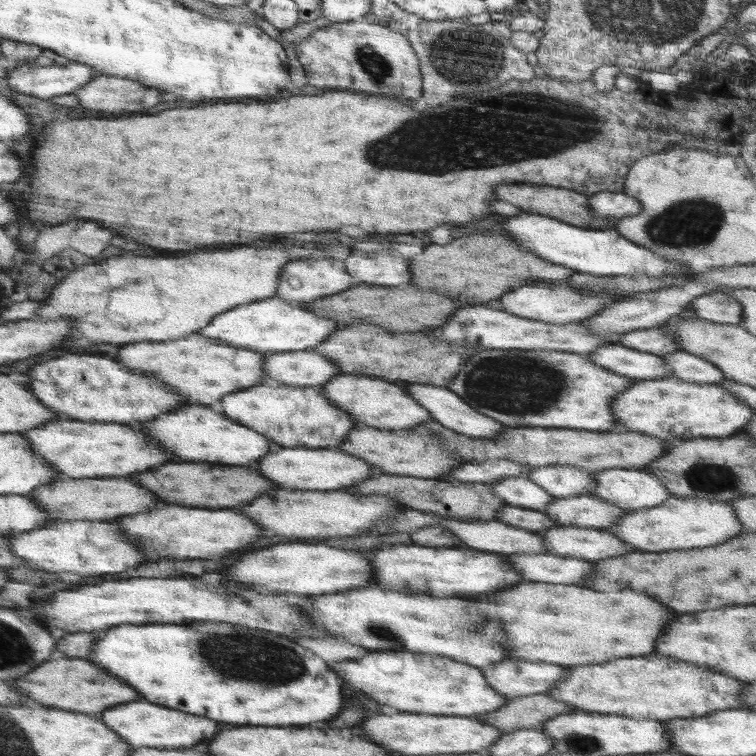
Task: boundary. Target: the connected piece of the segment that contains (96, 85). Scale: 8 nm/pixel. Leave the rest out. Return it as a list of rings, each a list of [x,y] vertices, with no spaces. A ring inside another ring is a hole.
[[[104,75],[74,92],[80,97],[80,105],[92,110],[108,110],[108,112],[138,112],[148,110],[164,102],[168,90],[150,88],[142,82],[130,77]]]

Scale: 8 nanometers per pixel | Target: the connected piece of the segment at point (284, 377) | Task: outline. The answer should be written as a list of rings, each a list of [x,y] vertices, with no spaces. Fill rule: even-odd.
[[[313,349],[270,353],[265,356],[265,376],[269,383],[292,386],[324,385],[341,374],[337,362]]]

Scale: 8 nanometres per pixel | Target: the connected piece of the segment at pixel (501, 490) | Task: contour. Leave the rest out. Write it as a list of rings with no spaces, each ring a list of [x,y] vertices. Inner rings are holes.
[[[510,476],[494,482],[488,482],[493,486],[494,494],[504,499],[507,505],[519,506],[533,510],[542,510],[556,497],[547,493],[526,477]]]

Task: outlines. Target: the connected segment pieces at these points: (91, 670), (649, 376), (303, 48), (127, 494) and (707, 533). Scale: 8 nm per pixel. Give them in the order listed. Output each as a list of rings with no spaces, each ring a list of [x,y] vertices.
[[[86,658],[45,661],[38,670],[34,670],[34,674],[28,674],[16,684],[38,702],[90,715],[100,715],[114,706],[126,705],[142,698],[134,686],[126,684],[118,676],[112,676],[102,665],[94,664],[94,661]]]
[[[620,344],[602,346],[585,356],[607,370],[636,380],[646,381],[670,377],[670,374],[672,374],[661,355],[636,350]]]
[[[358,18],[356,20],[332,23],[312,32],[295,47],[298,62],[302,64],[307,84],[312,84],[322,90],[356,90],[356,92],[370,92],[370,94],[386,94],[386,96],[404,96],[408,100],[417,100],[424,92],[424,76],[421,74],[421,62],[412,43],[405,35],[390,27],[382,25],[372,18]]]
[[[70,476],[60,478],[54,484],[41,486],[31,494],[44,509],[49,512],[53,520],[116,520],[118,516],[130,516],[140,512],[150,512],[158,506],[166,506],[168,502],[160,502],[158,494],[150,488],[140,486],[134,480],[128,478],[85,478],[75,479]]]
[[[676,497],[667,498],[661,505],[628,511],[616,524],[608,526],[610,533],[634,546],[634,550],[669,552],[670,550],[704,549],[704,546],[722,544],[742,533],[744,526],[737,512],[724,502],[712,502],[710,498]]]

